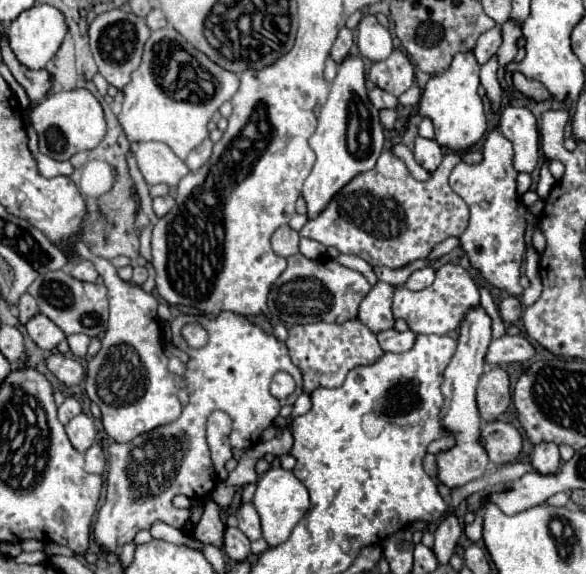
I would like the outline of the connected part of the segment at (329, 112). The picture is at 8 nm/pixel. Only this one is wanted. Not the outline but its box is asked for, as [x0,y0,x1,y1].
[303,56,385,218]

